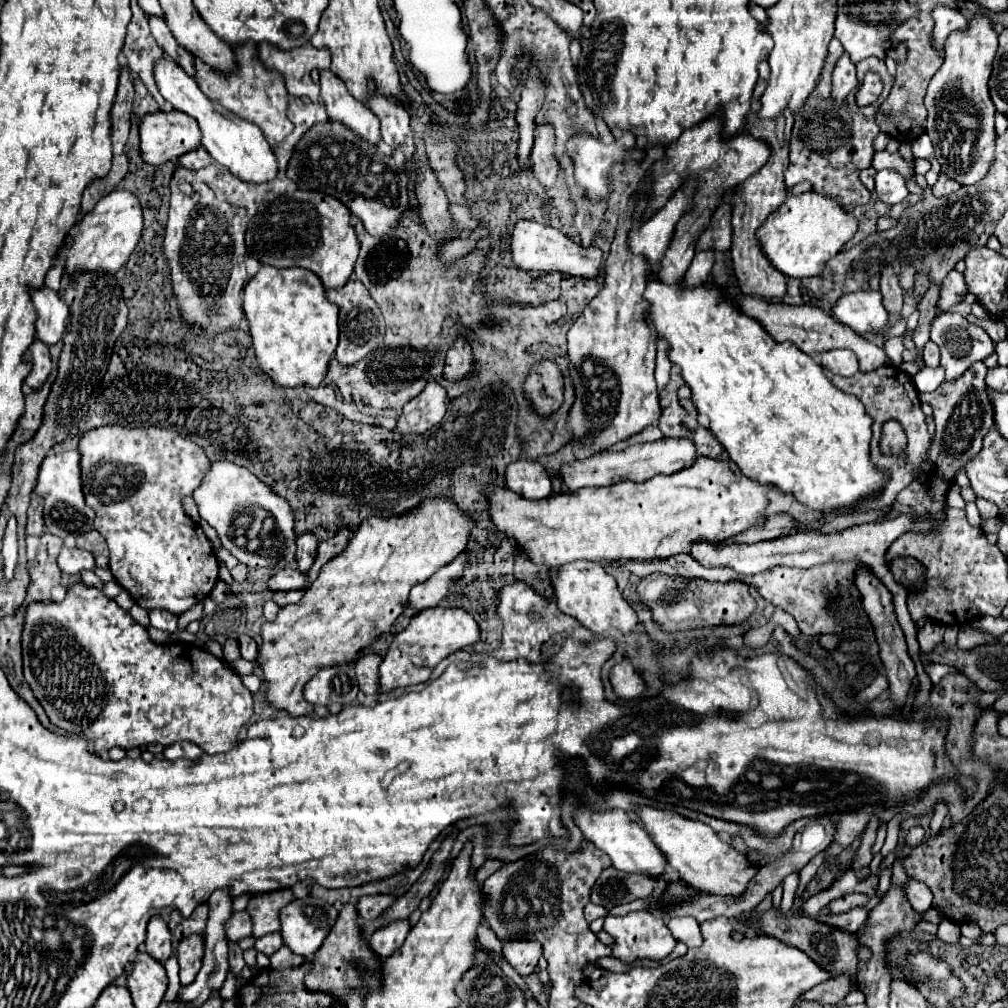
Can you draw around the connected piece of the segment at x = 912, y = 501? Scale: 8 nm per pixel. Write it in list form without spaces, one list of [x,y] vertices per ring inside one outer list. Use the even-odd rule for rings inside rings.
[[[976,361],[966,373],[962,373],[954,381],[944,381],[936,391],[924,393],[922,401],[928,403],[934,409],[934,423],[936,423],[936,435],[928,453],[928,463],[922,467],[922,475],[918,481],[910,483],[906,489],[902,489],[892,505],[892,513],[888,517],[896,517],[902,513],[910,515],[924,515],[924,511],[938,511],[946,507],[946,493],[950,485],[954,483],[956,471],[966,467],[968,459],[982,449],[982,437],[992,429],[992,409],[990,409],[990,397],[988,387],[984,383],[986,377],[986,365],[982,361]]]

